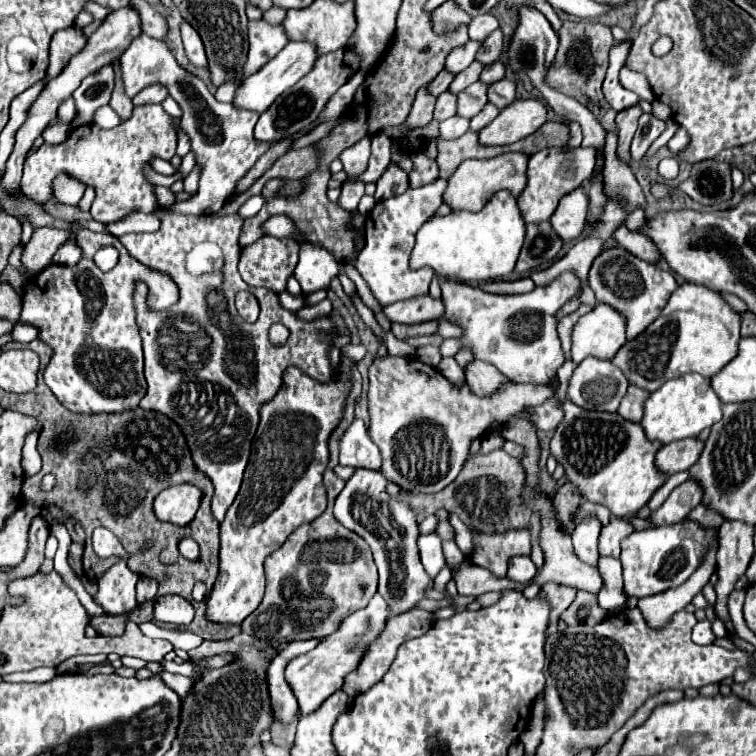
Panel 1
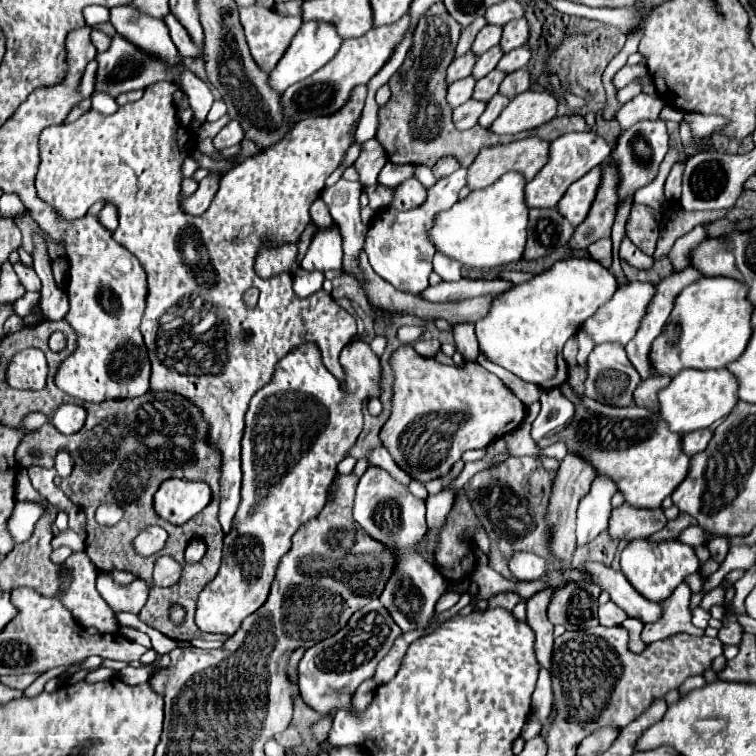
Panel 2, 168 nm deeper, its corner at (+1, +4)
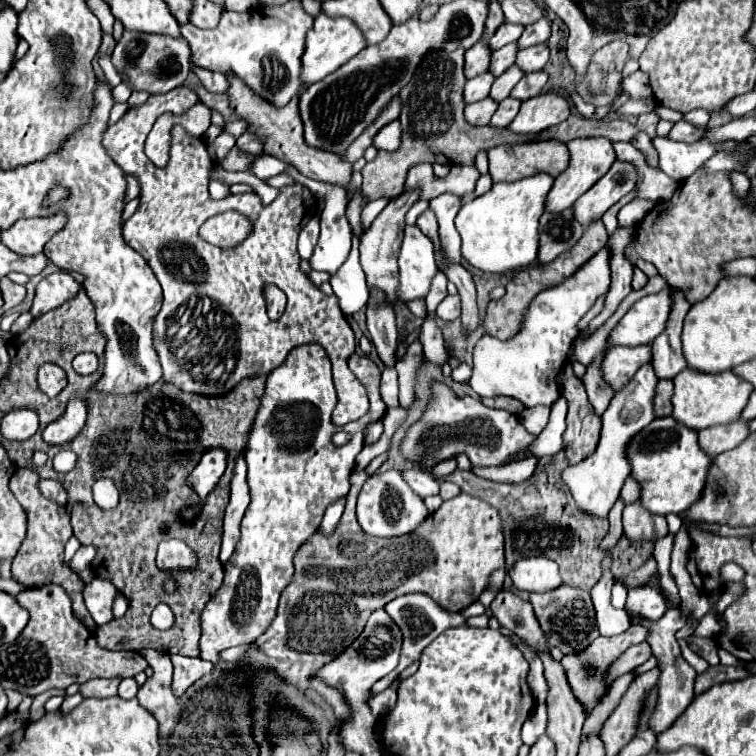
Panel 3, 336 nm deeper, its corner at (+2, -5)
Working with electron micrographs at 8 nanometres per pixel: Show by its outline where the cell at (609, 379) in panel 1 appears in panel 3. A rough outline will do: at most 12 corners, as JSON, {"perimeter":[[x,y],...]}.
{"perimeter":[[611,347],[603,379],[617,393],[651,359],[651,347]]}

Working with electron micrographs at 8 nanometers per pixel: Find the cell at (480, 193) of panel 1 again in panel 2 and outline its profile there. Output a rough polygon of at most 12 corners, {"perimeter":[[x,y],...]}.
{"perimeter":[[536,136],[482,148],[468,168],[470,190],[512,170],[532,180],[550,142]]}

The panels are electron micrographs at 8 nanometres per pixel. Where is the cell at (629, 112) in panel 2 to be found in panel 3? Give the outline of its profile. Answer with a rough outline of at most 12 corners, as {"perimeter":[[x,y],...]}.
{"perimeter":[[639,131],[631,143],[657,165],[657,151],[645,131]]}

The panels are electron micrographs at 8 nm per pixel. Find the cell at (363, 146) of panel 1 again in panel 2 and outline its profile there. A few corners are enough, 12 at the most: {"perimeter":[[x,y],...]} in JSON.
{"perimeter":[[372,138],[354,162],[362,184],[376,184],[386,164],[384,148]]}

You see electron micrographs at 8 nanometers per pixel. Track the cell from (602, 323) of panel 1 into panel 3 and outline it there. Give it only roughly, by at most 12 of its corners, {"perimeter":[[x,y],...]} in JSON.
{"perimeter":[[669,289],[639,299],[611,345],[649,345],[669,317]]}

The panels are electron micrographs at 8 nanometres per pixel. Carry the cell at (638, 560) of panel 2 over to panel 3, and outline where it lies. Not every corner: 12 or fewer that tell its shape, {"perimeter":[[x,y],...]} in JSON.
{"perimeter":[[657,585],[629,589],[625,609],[659,619],[669,603]]}

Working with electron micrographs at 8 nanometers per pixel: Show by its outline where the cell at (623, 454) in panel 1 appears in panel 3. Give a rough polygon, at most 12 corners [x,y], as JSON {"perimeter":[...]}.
{"perimeter":[[653,419],[629,441],[639,501],[681,513],[711,461],[697,433]]}

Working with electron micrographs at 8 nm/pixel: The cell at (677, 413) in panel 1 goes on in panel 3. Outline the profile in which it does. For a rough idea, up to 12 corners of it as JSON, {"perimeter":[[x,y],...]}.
{"perimeter":[[733,373],[673,377],[673,419],[693,431],[737,421],[753,389]]}

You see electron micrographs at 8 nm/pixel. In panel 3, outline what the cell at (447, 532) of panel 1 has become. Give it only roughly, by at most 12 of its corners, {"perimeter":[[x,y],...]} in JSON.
{"perimeter":[[455,459],[438,463],[432,475],[441,480],[443,476],[452,473],[457,467]]}

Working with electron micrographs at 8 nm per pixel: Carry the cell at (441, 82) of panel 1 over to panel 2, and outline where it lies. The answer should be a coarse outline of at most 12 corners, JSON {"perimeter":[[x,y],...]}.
{"perimeter":[[468,50],[450,64],[448,84],[470,76],[476,54]]}

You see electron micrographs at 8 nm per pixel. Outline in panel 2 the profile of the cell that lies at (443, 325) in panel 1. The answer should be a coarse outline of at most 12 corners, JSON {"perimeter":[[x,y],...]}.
{"perimeter":[[482,353],[476,361],[497,375],[525,406],[539,400],[538,386],[525,383],[490,362]]}

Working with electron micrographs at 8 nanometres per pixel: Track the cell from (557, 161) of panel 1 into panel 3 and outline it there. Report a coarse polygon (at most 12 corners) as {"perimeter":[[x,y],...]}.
{"perimeter":[[573,139],[545,211],[561,213],[615,161],[609,139]]}

